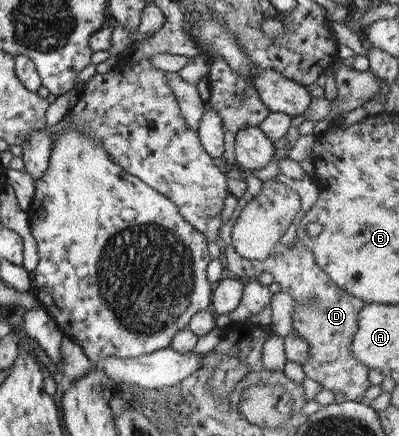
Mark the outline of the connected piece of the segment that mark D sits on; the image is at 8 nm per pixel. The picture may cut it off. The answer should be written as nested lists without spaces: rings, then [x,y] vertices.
[[[244,170],[246,189],[241,197],[237,199],[237,205],[227,221],[222,225],[222,236],[225,240],[223,257],[225,267],[233,275],[239,277],[253,277],[258,273],[267,271],[273,282],[280,285],[281,292],[289,292],[294,299],[295,307],[292,311],[292,329],[298,336],[301,336],[308,345],[309,358],[302,365],[304,377],[313,379],[320,385],[331,391],[333,402],[343,403],[344,401],[362,402],[363,393],[369,389],[367,380],[368,369],[359,365],[353,357],[350,345],[358,326],[358,313],[365,305],[359,298],[349,295],[342,290],[331,278],[316,264],[313,254],[304,246],[304,243],[297,243],[289,249],[287,255],[268,256],[264,260],[249,260],[239,257],[230,240],[230,228],[237,220],[241,209],[249,203],[250,199],[256,197],[262,186],[262,181],[254,176],[252,171]]]

